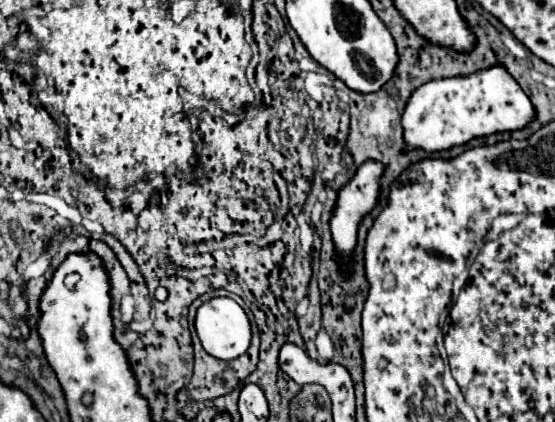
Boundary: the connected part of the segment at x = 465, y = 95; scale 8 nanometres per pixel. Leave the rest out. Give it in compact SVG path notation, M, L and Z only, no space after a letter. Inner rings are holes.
M488 66L476 74L438 78L418 86L406 102L402 126L408 148L440 152L458 144L466 144L476 136L518 130L532 118L534 106L520 84L508 74L508 70L504 70L504 66Z

